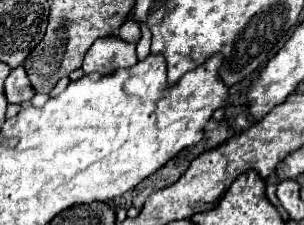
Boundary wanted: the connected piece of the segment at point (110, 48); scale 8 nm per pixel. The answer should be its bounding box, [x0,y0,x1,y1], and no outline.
[84,37,138,75]

